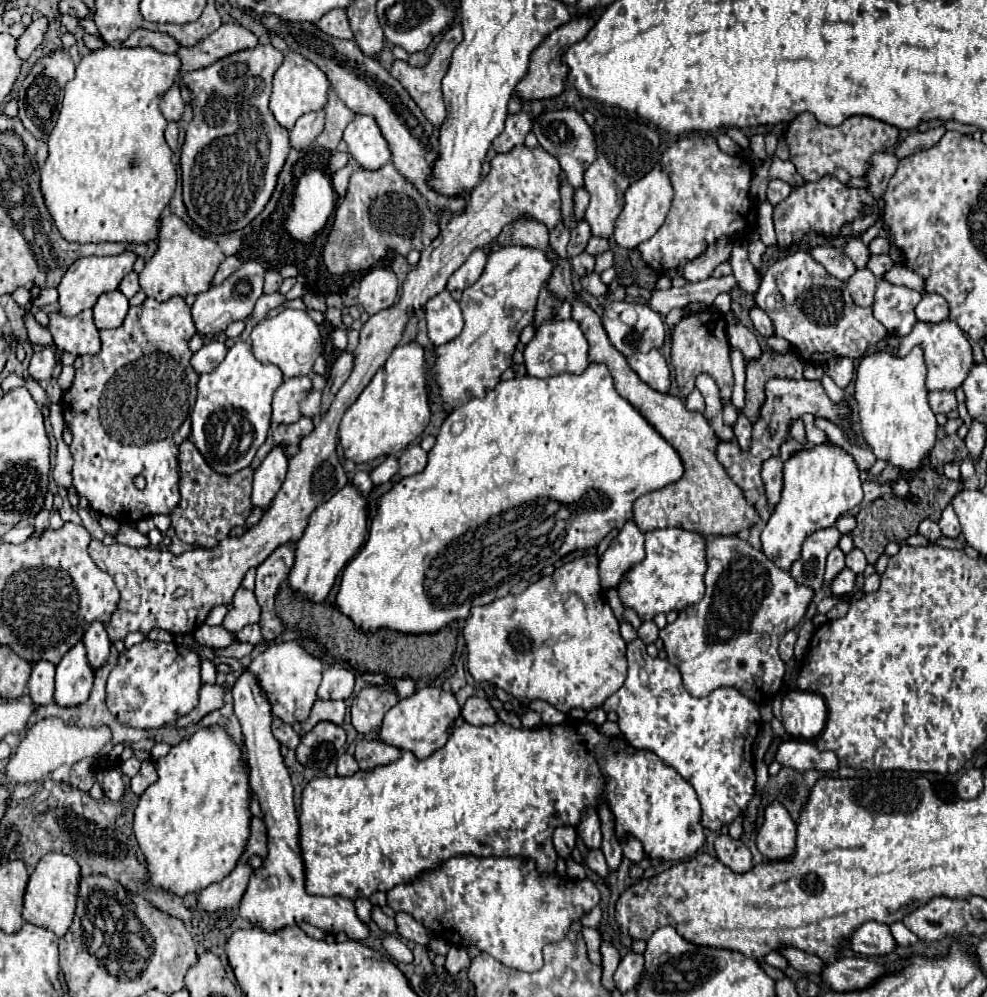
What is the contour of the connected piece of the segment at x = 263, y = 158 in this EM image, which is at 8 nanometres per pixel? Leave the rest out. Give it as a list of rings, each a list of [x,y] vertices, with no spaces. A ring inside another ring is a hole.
[[[265,43],[255,49],[233,53],[209,67],[183,75],[183,83],[191,91],[193,105],[193,121],[187,127],[181,151],[183,203],[195,225],[211,235],[225,235],[247,227],[263,211],[263,207],[271,199],[271,193],[275,191],[279,171],[283,169],[291,149],[289,131],[275,121],[269,109],[273,73],[281,63],[283,53],[273,45]],[[205,117],[219,117],[219,125],[209,125]]]

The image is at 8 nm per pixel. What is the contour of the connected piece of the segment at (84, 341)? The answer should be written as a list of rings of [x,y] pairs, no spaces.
[[[85,309],[75,317],[65,317],[59,313],[49,315],[49,331],[55,339],[55,345],[61,353],[69,351],[73,355],[87,355],[99,353],[99,329],[93,323],[93,311]]]

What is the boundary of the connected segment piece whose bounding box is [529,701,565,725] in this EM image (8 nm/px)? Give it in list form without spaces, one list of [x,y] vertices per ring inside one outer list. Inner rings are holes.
[[[533,701],[529,705],[529,709],[537,711],[541,715],[543,725],[561,725],[565,721],[565,715],[561,711],[557,711],[555,707],[551,707],[549,703],[543,703],[543,701]]]

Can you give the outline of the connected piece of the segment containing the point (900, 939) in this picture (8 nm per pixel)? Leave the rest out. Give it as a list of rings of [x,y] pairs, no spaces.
[[[897,921],[897,923],[891,925],[891,933],[893,933],[893,937],[897,939],[897,943],[899,943],[901,947],[909,947],[909,945],[915,945],[915,943],[919,941],[917,935],[911,933],[901,921]]]

